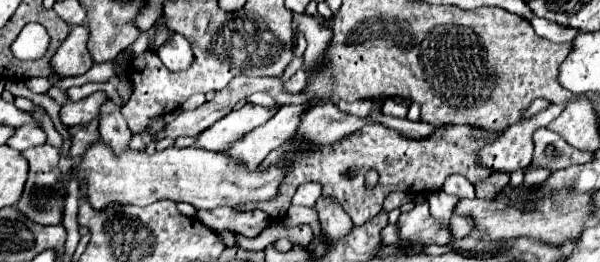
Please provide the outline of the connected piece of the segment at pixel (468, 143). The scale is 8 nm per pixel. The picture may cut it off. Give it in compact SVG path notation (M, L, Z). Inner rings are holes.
M366 124L364 128L336 142L334 146L326 146L324 150L312 150L304 158L294 162L290 174L286 176L286 182L282 182L278 190L278 198L262 202L258 206L242 206L242 210L260 208L268 212L272 220L282 220L286 216L292 196L296 194L296 188L304 182L318 182L322 184L322 196L334 198L346 210L352 222L360 226L382 210L382 202L390 192L406 192L412 196L424 192L438 192L442 190L446 178L452 174L462 174L472 184L490 178L494 170L478 162L478 152L496 138L498 134L494 130L484 130L466 124L436 126L436 132L428 138L408 138L388 126ZM370 168L378 170L380 174L380 180L372 190L365 186L366 170Z

